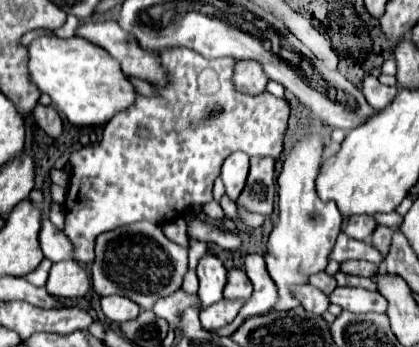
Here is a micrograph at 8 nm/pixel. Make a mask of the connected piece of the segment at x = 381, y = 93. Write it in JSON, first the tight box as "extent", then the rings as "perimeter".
{"extent":[362,76,398,110],"perimeter":[[[368,76],[362,84],[362,92],[368,98],[368,102],[376,108],[376,110],[384,110],[396,96],[398,88],[396,86],[384,86],[378,82],[378,78]]]}

